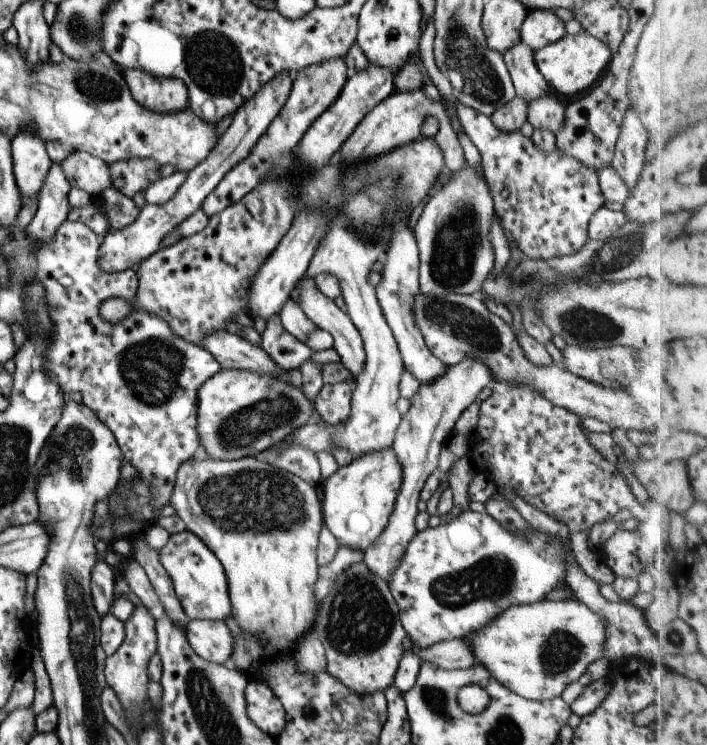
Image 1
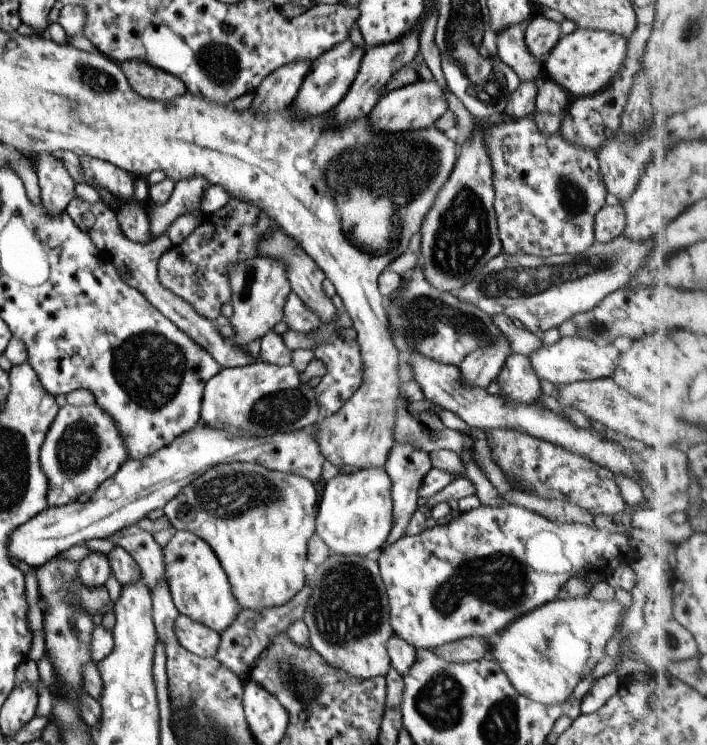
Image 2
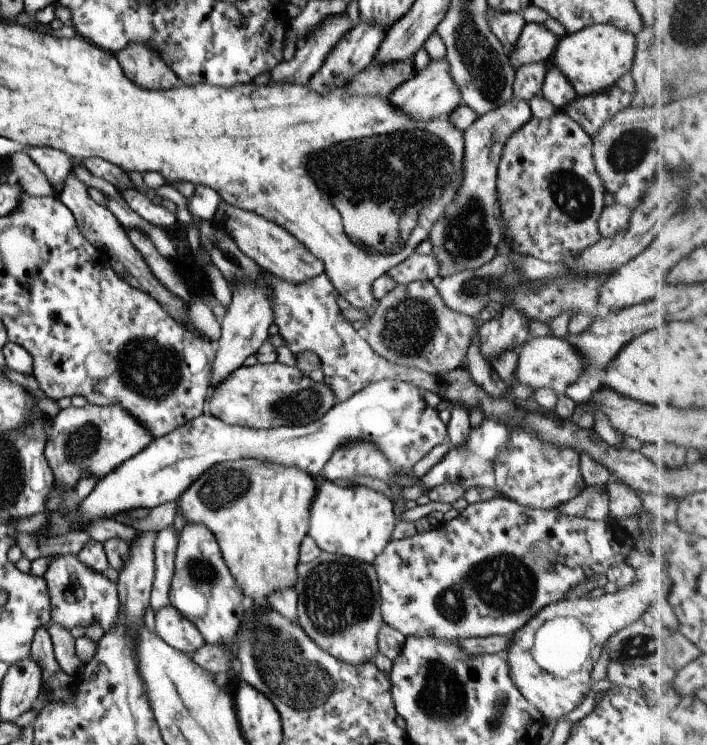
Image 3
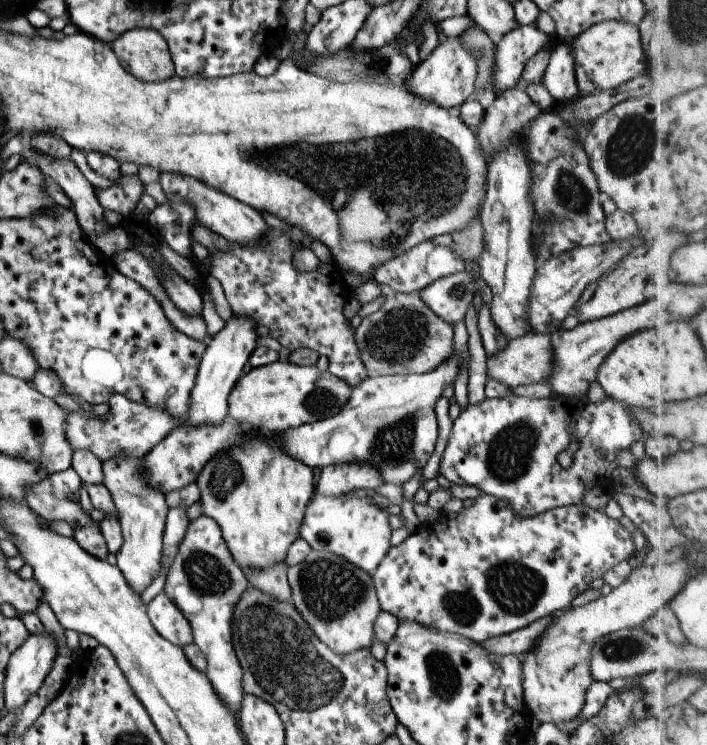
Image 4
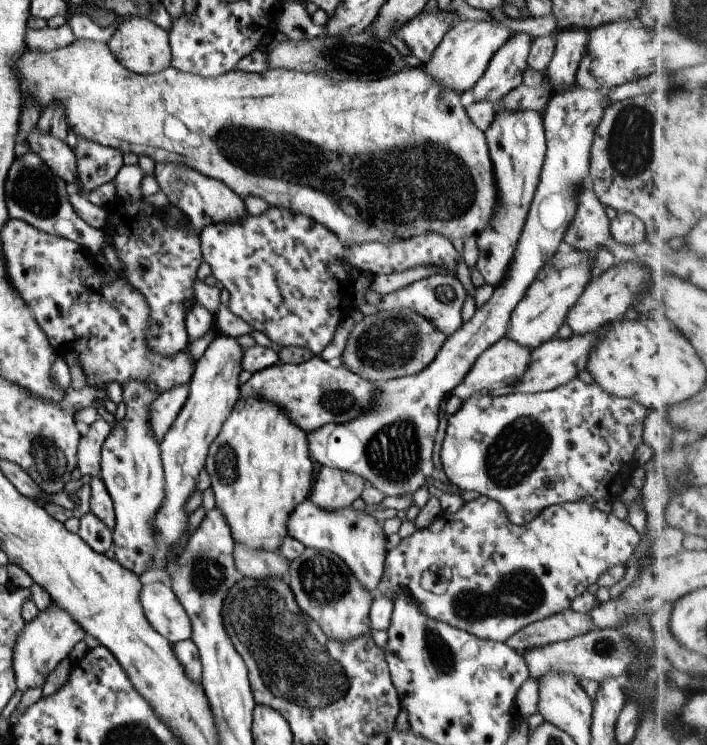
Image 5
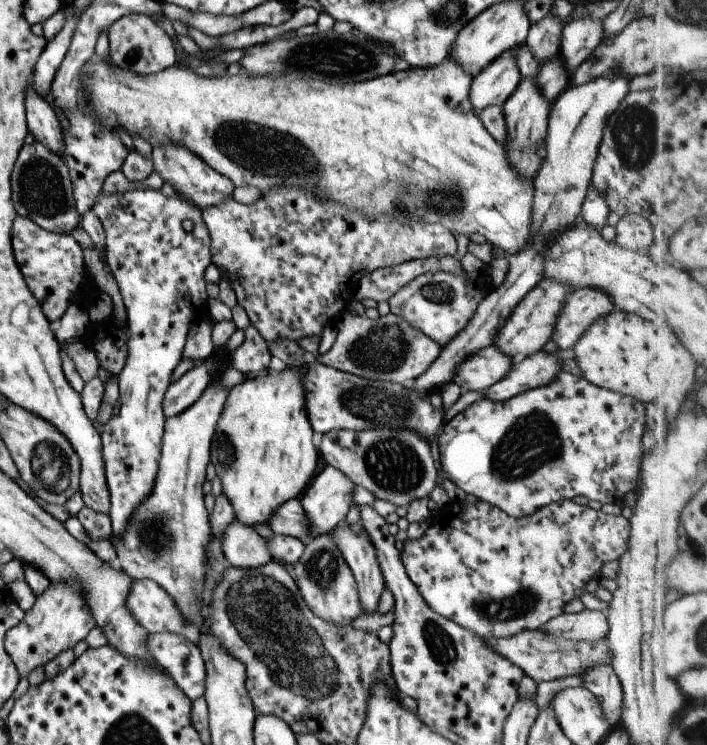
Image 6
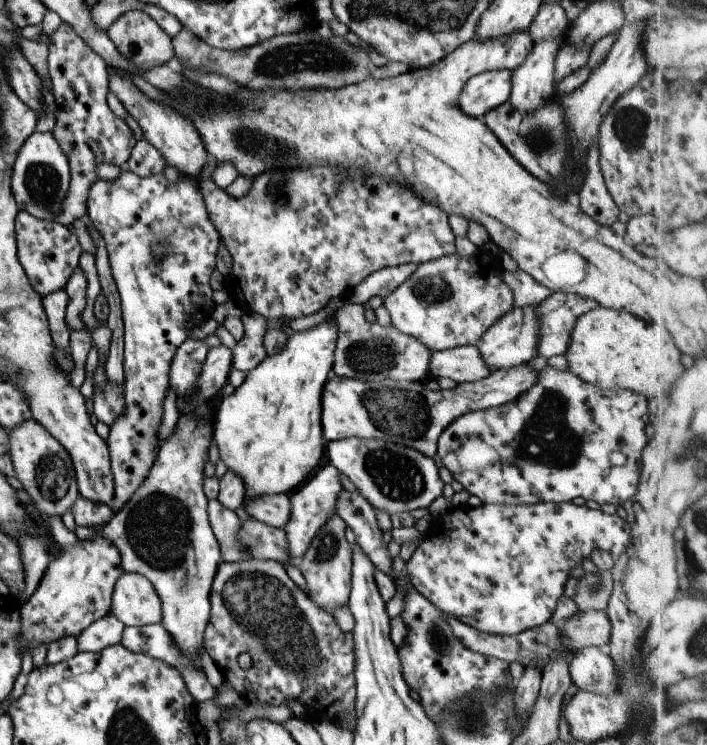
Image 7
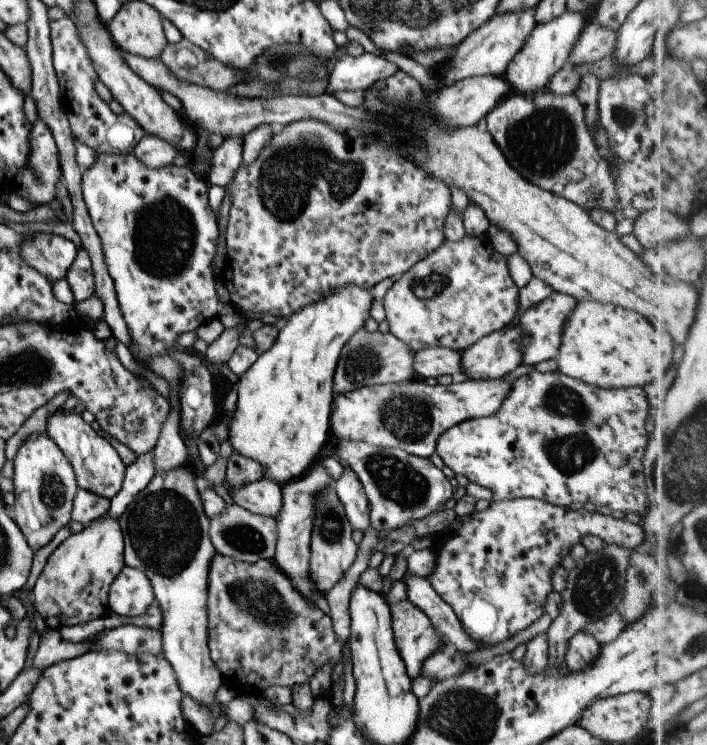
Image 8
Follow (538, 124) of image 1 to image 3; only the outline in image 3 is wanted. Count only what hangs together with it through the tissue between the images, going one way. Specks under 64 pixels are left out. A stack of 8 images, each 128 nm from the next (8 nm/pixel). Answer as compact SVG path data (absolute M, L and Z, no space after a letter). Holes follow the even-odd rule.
M552 65L552 70L547 67L542 80L539 94L552 104L557 112L562 112L565 105L568 105L575 97L576 92L561 74L561 71Z

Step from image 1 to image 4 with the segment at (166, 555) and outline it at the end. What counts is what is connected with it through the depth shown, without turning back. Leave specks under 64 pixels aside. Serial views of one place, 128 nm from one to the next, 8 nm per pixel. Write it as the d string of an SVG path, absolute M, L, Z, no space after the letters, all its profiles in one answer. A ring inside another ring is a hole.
M199 515L188 522L177 554L166 574L162 593L182 612L192 632L192 643L206 656L204 673L232 712L238 725L238 712L243 696L242 670L231 642L230 620L248 584L240 566L231 558L219 526L212 518Z

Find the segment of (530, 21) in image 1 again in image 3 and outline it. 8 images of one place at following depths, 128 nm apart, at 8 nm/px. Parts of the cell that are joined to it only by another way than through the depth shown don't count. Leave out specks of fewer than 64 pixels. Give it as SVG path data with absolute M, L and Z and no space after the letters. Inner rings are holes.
M525 23L513 50L507 54L510 65L517 70L521 65L549 63L557 41L543 23Z

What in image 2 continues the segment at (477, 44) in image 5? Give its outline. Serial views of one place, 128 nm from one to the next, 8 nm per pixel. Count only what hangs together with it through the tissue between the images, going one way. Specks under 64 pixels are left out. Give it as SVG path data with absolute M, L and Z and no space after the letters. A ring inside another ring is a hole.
M418 79L407 86L387 91L369 111L366 118L373 130L393 134L401 131L427 129L433 126L445 111L447 111L447 104L442 87L433 79L428 81Z

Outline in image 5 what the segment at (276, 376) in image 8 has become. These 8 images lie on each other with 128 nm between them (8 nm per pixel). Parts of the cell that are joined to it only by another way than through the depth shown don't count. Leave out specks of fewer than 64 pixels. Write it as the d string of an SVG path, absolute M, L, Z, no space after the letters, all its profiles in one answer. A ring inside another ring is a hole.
M258 397L237 399L218 435L208 446L204 469L209 477L214 508L223 515L234 543L274 552L287 536L287 521L291 511L308 498L313 483L313 464L307 456L305 434L274 404Z

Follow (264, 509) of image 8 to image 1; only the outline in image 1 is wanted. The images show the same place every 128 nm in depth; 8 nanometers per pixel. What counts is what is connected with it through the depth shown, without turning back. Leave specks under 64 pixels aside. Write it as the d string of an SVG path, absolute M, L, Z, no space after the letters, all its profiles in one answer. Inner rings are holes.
M391 446L352 458L345 466L339 467L330 477L322 481L322 521L339 545L363 552L386 527L394 502L402 484L402 470Z

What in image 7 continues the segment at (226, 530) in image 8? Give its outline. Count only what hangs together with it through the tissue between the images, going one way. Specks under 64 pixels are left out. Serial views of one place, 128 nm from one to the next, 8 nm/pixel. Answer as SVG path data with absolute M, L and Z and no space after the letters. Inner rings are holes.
M253 518L241 522L238 539L249 551L251 558L271 559L280 562L283 566L292 563L283 529L267 526Z

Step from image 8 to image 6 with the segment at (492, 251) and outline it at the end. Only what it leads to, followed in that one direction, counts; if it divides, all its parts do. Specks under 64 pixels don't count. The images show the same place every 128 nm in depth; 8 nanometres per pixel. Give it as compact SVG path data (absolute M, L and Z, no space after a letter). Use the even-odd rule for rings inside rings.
M441 271L420 274L386 300L388 312L405 319L409 325L438 342L441 348L467 324L478 302L486 294L465 274L464 277L468 283L463 278Z

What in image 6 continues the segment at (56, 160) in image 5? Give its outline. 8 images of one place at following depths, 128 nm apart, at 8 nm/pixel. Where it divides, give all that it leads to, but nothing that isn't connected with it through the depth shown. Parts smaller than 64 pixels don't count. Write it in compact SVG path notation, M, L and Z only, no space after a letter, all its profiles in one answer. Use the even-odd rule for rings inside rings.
M30 84L24 96L25 124L26 129L34 141L46 146L59 158L64 151L63 133L60 129L53 109L32 90Z

